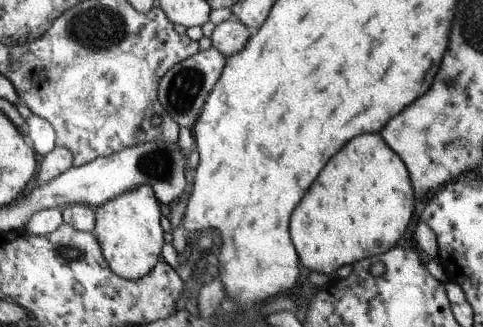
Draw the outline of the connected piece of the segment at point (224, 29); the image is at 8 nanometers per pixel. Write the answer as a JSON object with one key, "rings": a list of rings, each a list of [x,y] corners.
{"rings":[[[230,18],[215,26],[210,40],[212,46],[227,59],[229,56],[240,52],[250,38],[248,28],[236,18]]]}

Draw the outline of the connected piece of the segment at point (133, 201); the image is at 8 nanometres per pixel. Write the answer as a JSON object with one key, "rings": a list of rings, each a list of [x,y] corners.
{"rings":[[[150,184],[124,192],[95,209],[94,234],[101,244],[105,260],[114,274],[126,280],[140,280],[156,267],[164,244],[160,226],[160,204]]]}

